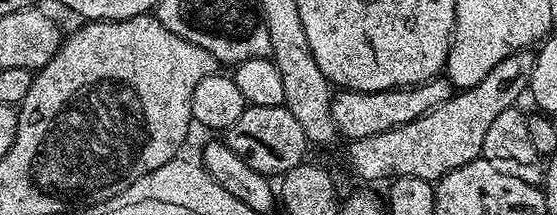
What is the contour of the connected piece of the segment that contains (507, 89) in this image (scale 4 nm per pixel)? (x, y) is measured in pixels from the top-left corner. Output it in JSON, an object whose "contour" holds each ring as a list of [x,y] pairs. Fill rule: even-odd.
{"contour":[[[522,49],[497,63],[481,83],[456,92],[435,110],[421,115],[419,119],[369,135],[367,138],[352,140],[347,146],[347,161],[359,177],[367,181],[379,181],[382,177],[412,177],[435,183],[449,171],[465,167],[465,163],[480,160],[485,135],[493,127],[493,119],[501,111],[512,108],[519,96],[528,92],[535,53]]]}

